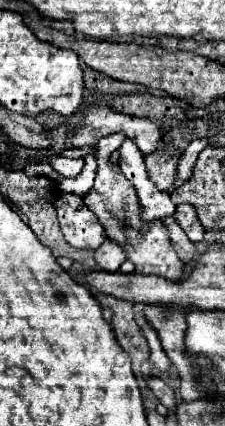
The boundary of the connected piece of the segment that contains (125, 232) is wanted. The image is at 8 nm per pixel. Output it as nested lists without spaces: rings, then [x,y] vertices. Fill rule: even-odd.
[[[98,145],[96,163],[98,163],[98,171],[96,171],[94,187],[86,195],[82,195],[82,201],[88,209],[96,213],[96,217],[100,219],[106,231],[106,237],[124,249],[126,259],[130,259],[136,267],[134,273],[160,275],[170,281],[180,281],[184,273],[184,263],[178,259],[170,243],[170,231],[166,223],[162,219],[154,219],[154,221],[142,219],[142,205],[138,203],[136,189],[132,187],[132,183],[128,183],[124,173],[120,173],[120,167],[110,161],[110,149]]]

